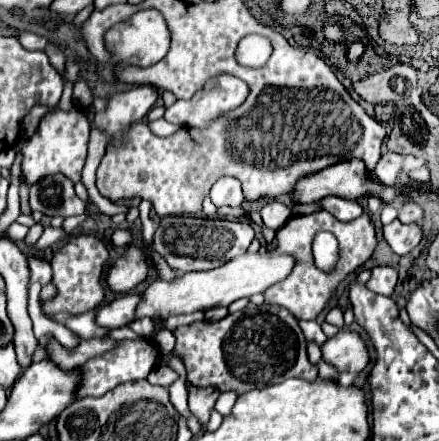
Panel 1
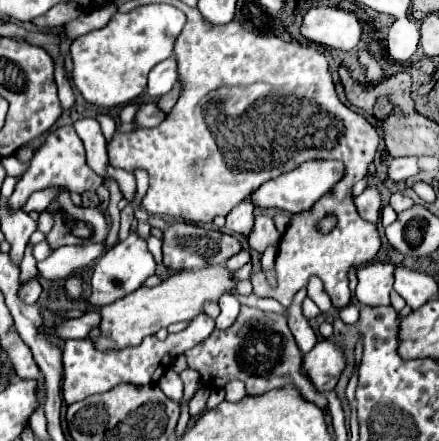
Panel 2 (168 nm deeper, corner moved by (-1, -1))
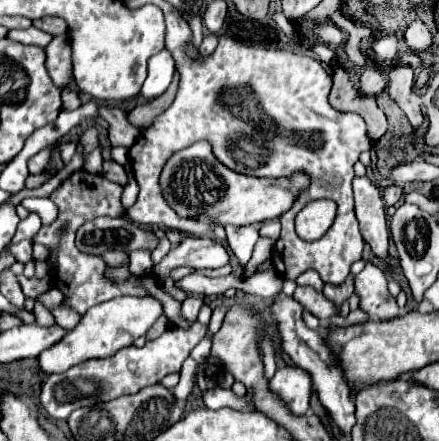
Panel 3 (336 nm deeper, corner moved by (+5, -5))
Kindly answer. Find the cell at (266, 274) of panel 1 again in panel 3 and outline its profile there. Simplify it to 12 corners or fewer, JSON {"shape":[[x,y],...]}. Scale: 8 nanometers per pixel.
{"shape":[[152,296],[90,308],[52,348],[46,374],[106,358],[144,336],[162,314]]}

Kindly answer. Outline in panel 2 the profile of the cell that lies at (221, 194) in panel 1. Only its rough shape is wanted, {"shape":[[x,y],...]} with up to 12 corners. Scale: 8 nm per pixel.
{"shape":[[250,200],[234,206],[226,216],[226,228],[244,236],[254,222]]}

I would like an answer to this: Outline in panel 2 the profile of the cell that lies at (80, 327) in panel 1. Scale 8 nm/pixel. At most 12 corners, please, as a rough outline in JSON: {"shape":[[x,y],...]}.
{"shape":[[206,314],[166,340],[98,350],[66,340],[66,404],[118,384],[154,384],[184,350],[206,340]]}

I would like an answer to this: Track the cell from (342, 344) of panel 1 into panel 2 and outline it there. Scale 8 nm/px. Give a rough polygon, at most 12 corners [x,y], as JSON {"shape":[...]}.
{"shape":[[320,340],[304,372],[322,394],[338,384],[344,350]]}

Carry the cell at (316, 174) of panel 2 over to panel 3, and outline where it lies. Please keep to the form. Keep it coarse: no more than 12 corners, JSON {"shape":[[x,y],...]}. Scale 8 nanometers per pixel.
{"shape":[[210,142],[174,152],[166,204],[212,226],[284,214],[304,174],[256,178],[226,168]]}

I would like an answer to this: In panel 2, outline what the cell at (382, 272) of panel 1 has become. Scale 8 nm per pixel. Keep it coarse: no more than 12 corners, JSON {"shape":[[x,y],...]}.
{"shape":[[394,264],[358,268],[356,298],[368,306],[388,306]]}

